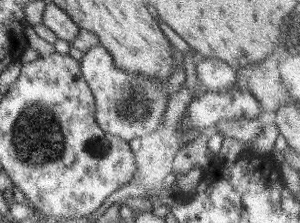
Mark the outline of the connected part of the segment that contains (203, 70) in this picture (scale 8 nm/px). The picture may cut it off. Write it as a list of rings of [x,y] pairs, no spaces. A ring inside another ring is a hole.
[[[195,58],[196,77],[201,87],[208,87],[210,91],[224,91],[227,93],[238,84],[236,68],[229,63],[216,58]]]

